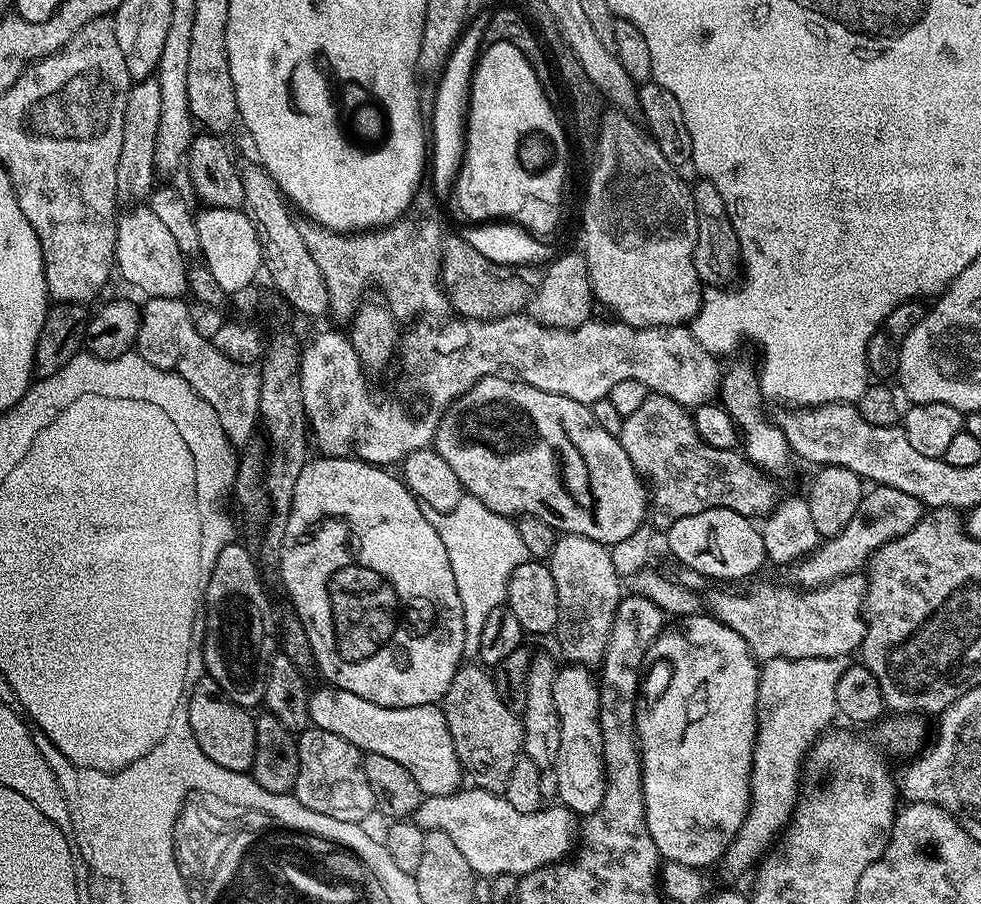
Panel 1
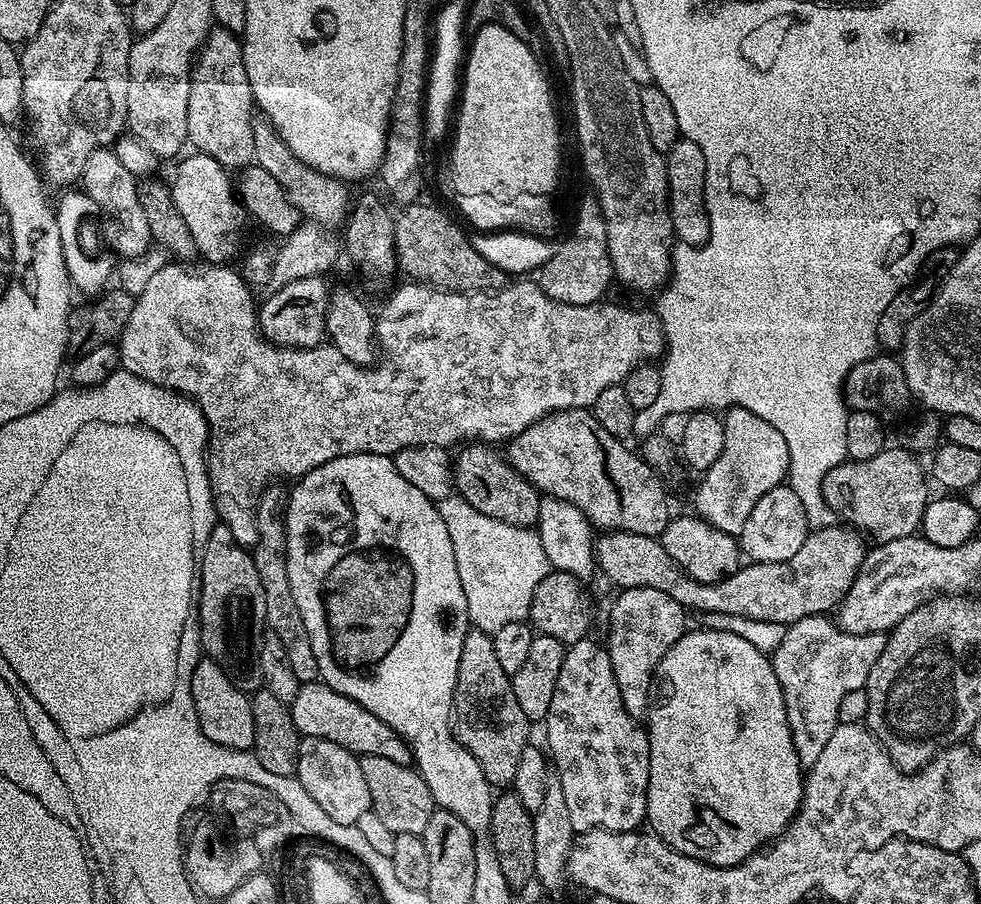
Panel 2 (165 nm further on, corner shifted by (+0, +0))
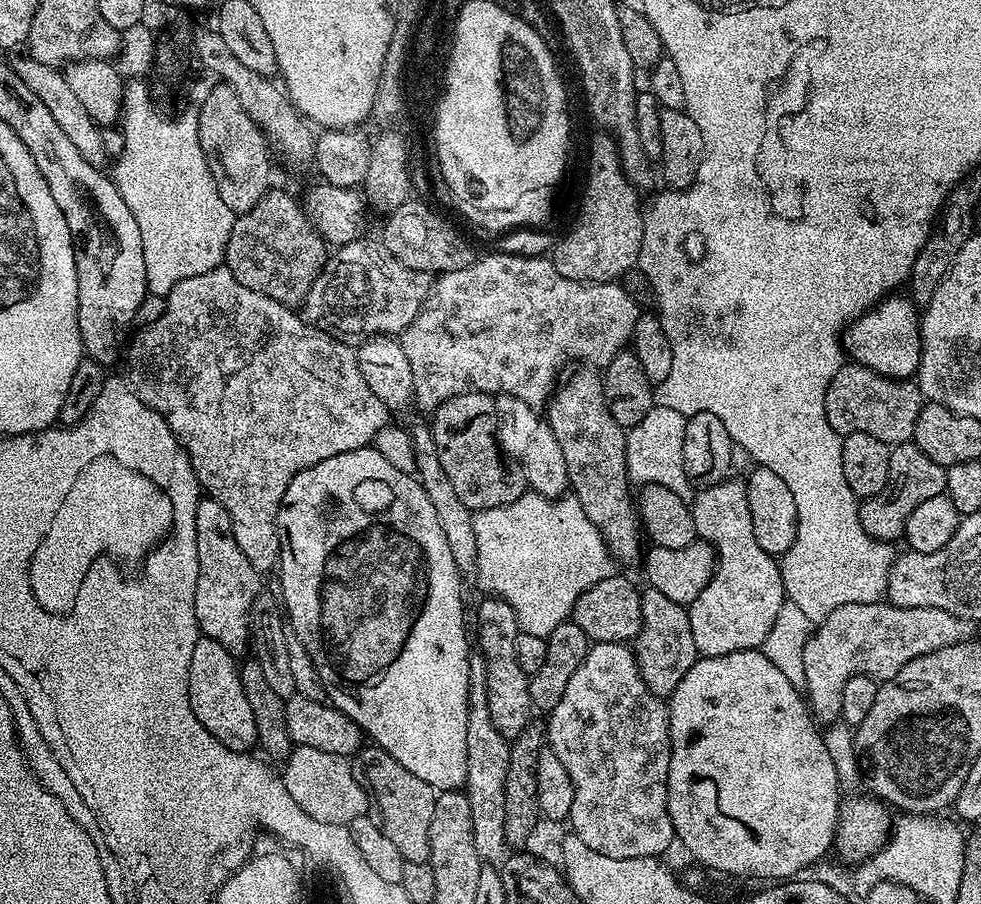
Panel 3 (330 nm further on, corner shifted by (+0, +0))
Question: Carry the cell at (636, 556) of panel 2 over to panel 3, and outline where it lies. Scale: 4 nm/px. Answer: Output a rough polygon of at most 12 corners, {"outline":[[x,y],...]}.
{"outline":[[576,370],[546,419],[571,495],[621,565],[641,559],[626,429],[596,370]]}

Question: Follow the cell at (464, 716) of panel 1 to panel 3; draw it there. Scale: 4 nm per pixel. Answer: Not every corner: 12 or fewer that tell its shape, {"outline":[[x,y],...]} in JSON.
{"outline":[[510,602],[476,608],[490,718],[515,738],[534,716]]}

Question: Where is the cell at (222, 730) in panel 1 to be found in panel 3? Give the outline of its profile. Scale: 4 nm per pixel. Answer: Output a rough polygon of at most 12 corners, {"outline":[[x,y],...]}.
{"outline":[[201,635],[188,697],[222,746],[247,753],[258,726],[237,657]]}

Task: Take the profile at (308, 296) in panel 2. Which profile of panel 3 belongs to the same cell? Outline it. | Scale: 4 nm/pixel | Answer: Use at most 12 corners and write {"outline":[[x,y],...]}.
{"outline":[[379,239],[339,245],[302,301],[337,338],[399,334],[434,276]]}

